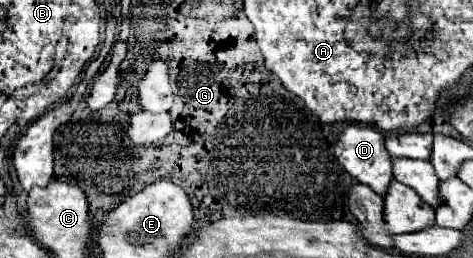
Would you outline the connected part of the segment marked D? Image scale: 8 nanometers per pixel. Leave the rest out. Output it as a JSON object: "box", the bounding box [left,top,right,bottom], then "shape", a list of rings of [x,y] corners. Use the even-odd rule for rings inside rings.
{"box":[335,125,393,197],"shape":[[[349,125],[337,139],[335,155],[351,177],[369,185],[381,197],[387,193],[389,183],[393,179],[393,161],[391,161],[391,155],[387,153],[387,149],[385,149],[385,137],[379,131],[375,131],[373,127]]]}

